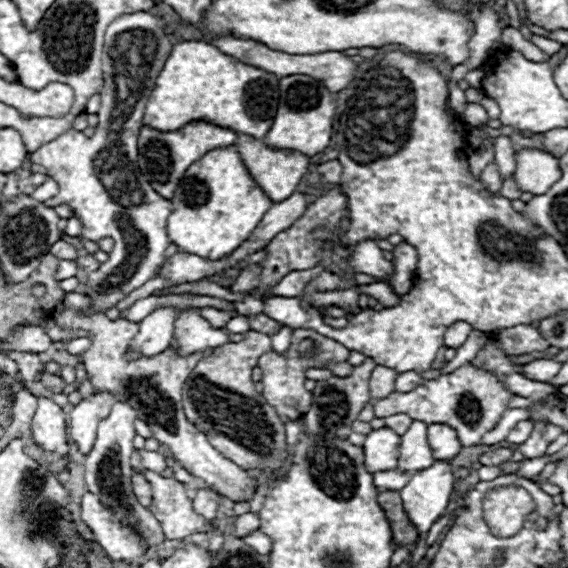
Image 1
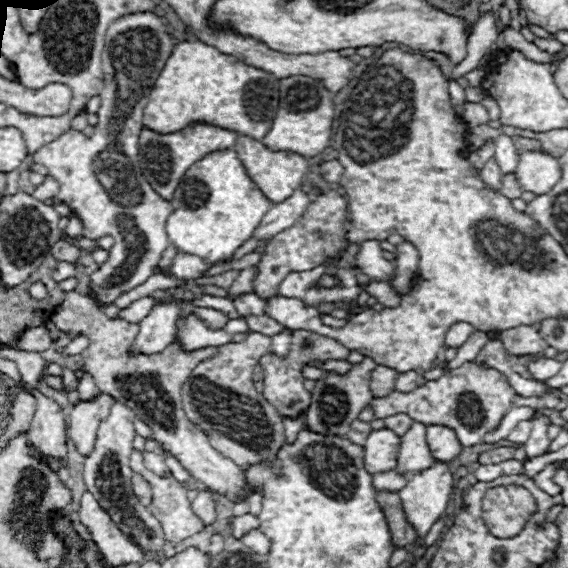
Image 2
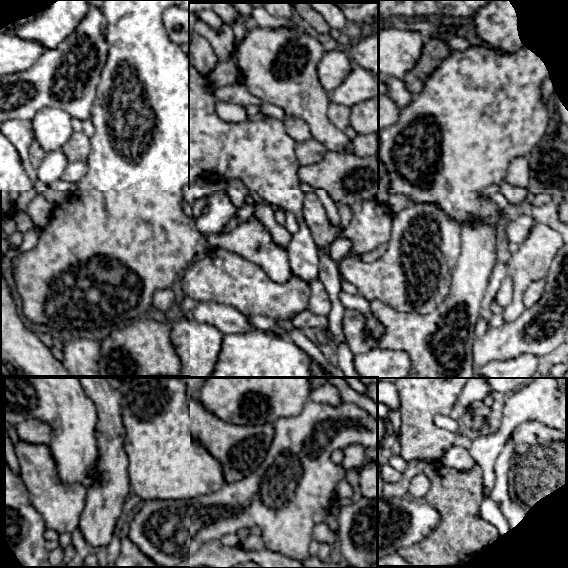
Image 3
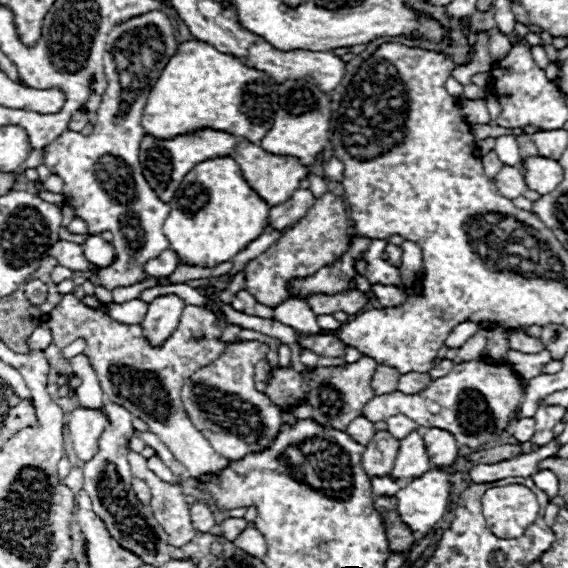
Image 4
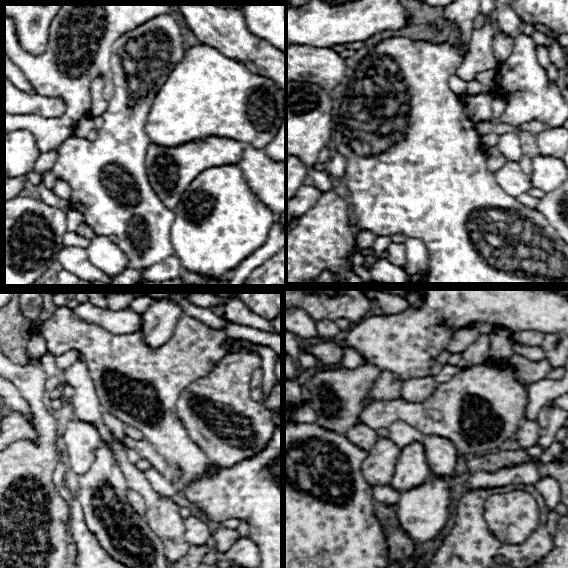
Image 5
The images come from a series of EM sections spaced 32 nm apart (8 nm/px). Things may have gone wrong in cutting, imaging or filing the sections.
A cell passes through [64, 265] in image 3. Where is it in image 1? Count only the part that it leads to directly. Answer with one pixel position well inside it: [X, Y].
[479, 262]

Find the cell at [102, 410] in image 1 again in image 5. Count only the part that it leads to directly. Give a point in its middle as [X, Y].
[82, 441]

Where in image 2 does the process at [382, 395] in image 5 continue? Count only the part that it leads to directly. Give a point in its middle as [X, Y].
[383, 382]

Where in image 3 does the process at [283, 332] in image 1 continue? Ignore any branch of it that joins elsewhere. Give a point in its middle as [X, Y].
[340, 248]

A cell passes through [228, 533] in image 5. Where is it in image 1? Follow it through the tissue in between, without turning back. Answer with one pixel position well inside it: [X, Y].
[246, 525]

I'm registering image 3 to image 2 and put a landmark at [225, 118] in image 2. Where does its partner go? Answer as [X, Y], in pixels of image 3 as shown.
[181, 420]

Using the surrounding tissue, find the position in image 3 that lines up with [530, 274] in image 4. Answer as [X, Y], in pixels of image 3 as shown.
[143, 82]

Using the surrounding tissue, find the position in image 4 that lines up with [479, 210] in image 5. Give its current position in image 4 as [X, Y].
[476, 212]

